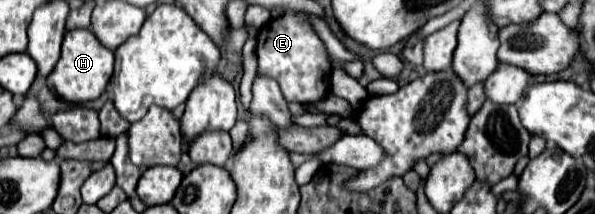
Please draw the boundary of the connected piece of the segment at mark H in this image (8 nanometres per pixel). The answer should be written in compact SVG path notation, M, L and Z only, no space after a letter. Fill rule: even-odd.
M73 29L65 33L63 39L63 49L61 49L61 59L57 63L57 67L51 71L47 85L51 91L57 91L57 97L69 101L69 103L83 103L83 101L93 101L97 99L111 75L113 75L113 51L103 47L99 43L99 39L93 35L93 31L89 29Z

